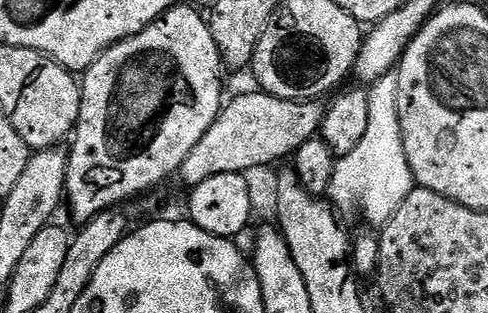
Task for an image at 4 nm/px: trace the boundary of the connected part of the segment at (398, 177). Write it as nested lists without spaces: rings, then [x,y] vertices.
[[[385,86],[370,90],[370,124],[371,131],[362,145],[352,153],[339,157],[336,162],[334,179],[330,182],[330,190],[338,193],[338,198],[346,206],[362,206],[362,214],[374,225],[374,228],[385,226],[387,220],[404,204],[404,200],[416,188],[414,173],[408,164],[408,156],[404,152],[402,143],[402,129],[398,119],[398,108],[396,105],[396,92],[393,87]]]

